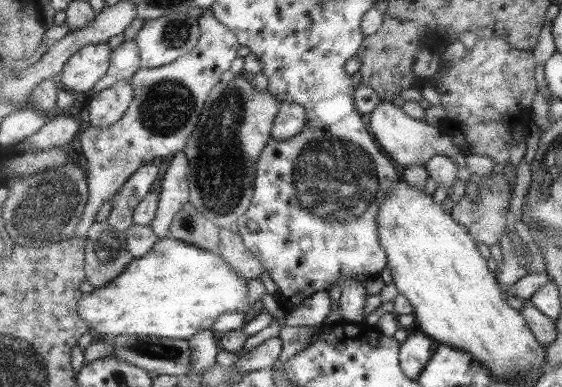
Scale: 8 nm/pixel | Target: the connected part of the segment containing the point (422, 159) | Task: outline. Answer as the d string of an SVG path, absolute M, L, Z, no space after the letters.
M382 100L379 107L372 111L369 125L370 132L382 146L382 149L395 161L395 163L404 169L405 166L426 165L435 155L445 155L459 166L459 175L457 179L463 183L471 184L469 165L467 155L461 153L461 149L455 145L455 137L448 132L442 131L439 126L427 125L424 121L414 119L405 113L403 107L394 105L387 100Z

